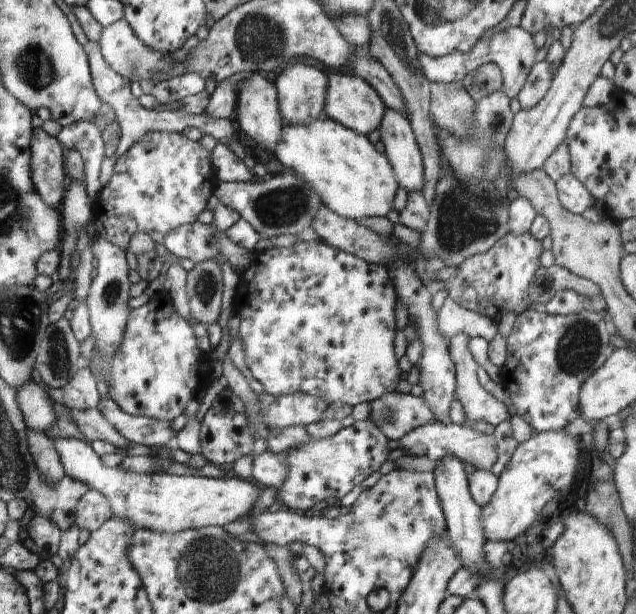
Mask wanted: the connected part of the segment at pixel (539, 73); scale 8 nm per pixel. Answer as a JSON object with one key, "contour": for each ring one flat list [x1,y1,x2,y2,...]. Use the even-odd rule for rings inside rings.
{"contour":[[542,59,542,61,532,66,522,89,520,89,520,93,516,95,521,110,532,109,550,89,553,75,555,74,552,69,547,69,550,65,551,63,548,63,548,60]]}

